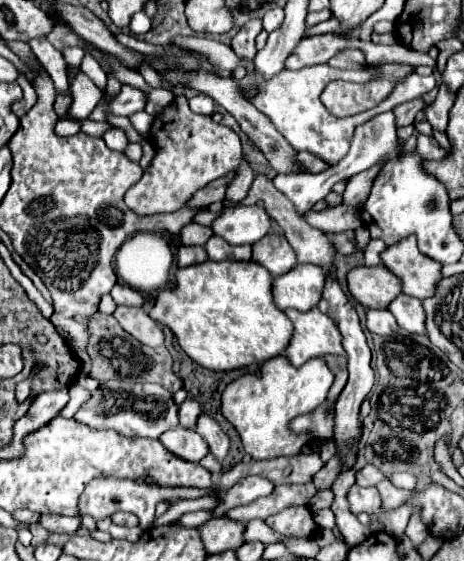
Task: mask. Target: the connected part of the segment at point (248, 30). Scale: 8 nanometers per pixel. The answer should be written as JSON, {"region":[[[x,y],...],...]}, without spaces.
{"region":[[[251,19],[249,23],[245,23],[239,33],[231,39],[231,49],[241,55],[243,59],[253,59],[253,55],[257,53],[255,47],[255,37],[261,33],[261,19]]]}

